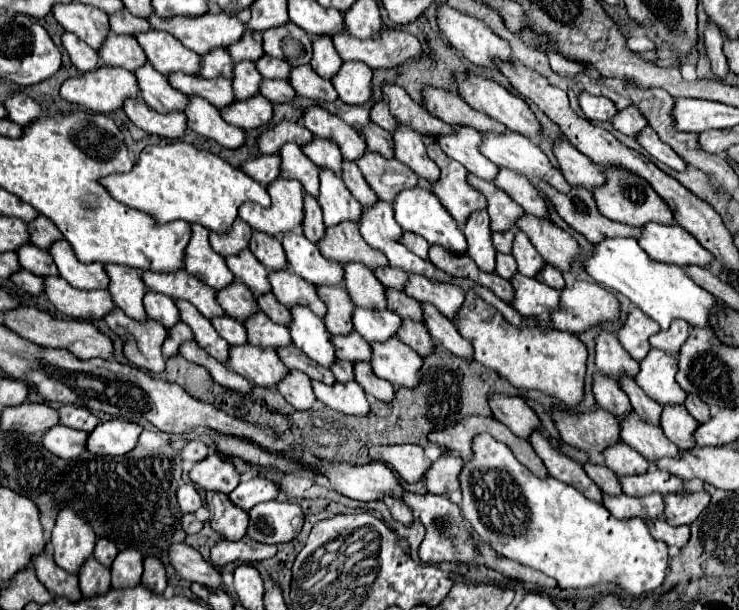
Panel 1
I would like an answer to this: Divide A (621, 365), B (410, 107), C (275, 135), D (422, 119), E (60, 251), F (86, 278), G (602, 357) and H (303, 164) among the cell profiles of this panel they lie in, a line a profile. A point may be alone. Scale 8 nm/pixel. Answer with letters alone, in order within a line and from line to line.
A G
B D
C
E F
H

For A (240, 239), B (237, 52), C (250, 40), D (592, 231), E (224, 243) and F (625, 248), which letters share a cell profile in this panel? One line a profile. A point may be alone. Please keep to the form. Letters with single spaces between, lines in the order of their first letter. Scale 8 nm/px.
A E
B C
D
F

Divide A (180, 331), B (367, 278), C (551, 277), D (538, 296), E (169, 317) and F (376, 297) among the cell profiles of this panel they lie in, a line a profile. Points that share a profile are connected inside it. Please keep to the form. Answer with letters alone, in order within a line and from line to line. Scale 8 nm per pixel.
A
B F
C
D
E

